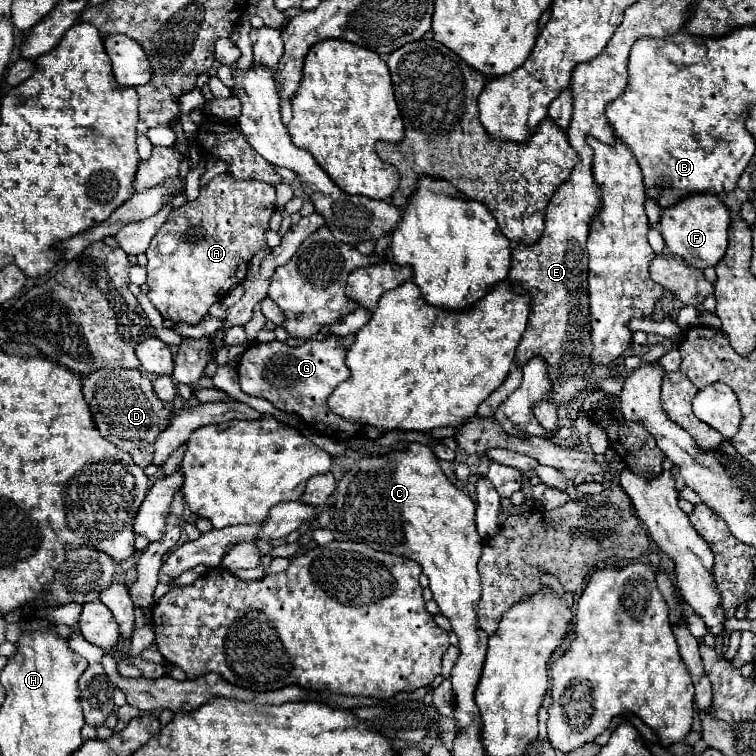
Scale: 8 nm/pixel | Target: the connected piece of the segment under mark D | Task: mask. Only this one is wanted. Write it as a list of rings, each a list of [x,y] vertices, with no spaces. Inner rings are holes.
[[[105,369],[93,371],[93,375],[79,375],[81,391],[91,409],[93,421],[99,433],[111,443],[115,443],[121,451],[131,455],[139,467],[147,467],[153,463],[153,443],[157,435],[169,425],[173,417],[173,403],[161,403],[153,391],[153,383],[139,369]]]

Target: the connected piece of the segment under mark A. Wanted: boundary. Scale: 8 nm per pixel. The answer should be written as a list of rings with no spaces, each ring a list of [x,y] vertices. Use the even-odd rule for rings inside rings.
[[[229,173],[215,175],[211,183],[201,185],[201,195],[195,201],[173,209],[145,251],[149,259],[147,297],[161,317],[185,325],[201,323],[209,307],[247,277],[249,261],[265,247],[265,231],[273,213],[273,185],[255,179],[233,179]]]

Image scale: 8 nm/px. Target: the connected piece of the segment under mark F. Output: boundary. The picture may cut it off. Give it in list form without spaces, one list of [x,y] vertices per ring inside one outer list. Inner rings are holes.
[[[689,195],[677,205],[663,209],[659,233],[665,239],[667,249],[691,263],[697,269],[715,267],[727,251],[727,231],[731,227],[731,215],[725,203],[715,195]]]

